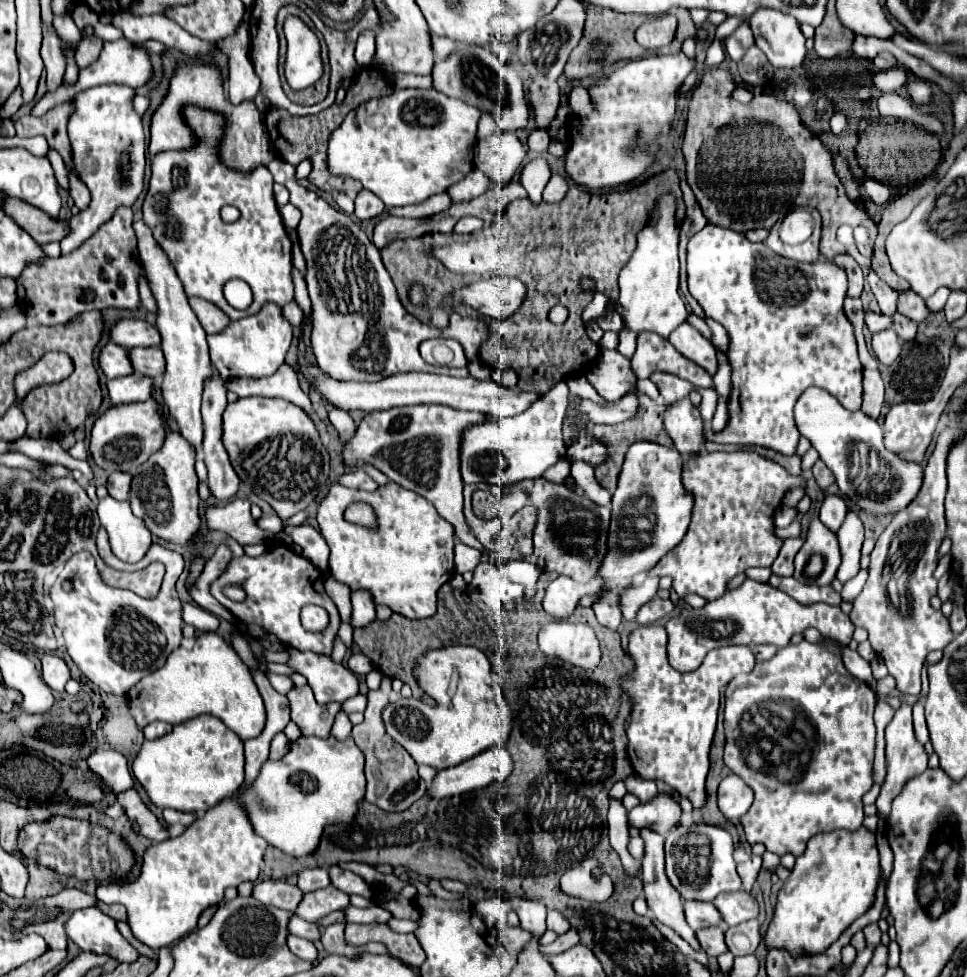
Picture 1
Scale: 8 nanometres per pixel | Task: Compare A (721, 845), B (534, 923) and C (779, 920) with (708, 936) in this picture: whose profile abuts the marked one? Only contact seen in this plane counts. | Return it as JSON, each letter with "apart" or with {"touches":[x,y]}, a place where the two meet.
{"A":"apart","B":"apart","C":"apart"}

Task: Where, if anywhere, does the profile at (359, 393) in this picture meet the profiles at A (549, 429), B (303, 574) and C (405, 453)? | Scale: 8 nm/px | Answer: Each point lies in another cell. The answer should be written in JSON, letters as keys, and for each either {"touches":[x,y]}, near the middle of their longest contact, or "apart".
{"A":{"touches":[513,415]},"B":"apart","C":{"touches":[429,403]}}

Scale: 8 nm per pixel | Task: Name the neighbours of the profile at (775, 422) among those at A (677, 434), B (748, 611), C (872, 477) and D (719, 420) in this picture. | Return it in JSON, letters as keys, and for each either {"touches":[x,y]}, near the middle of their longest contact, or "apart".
{"A":{"touches":[705,432]},"B":"apart","C":{"touches":[829,393]},"D":{"touches":[725,424]}}

